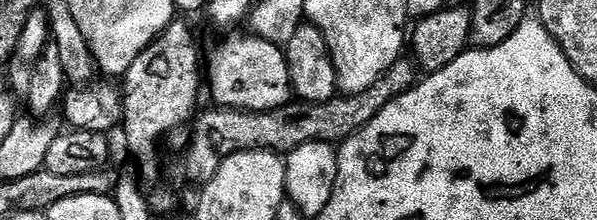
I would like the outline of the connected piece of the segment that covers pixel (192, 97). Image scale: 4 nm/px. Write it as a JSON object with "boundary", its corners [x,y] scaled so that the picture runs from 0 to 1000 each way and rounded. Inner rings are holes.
{"boundary":[[[305,82],[288,91],[285,118],[256,186],[216,300],[211,345],[204,350],[206,409],[206,559],[213,686],[240,741],[240,782],[253,800],[260,782],[260,668],[271,618],[298,591],[305,564],[318,568],[328,523],[333,473],[333,382],[337,400],[337,255],[333,273],[333,200],[320,150],[320,127]]]}

